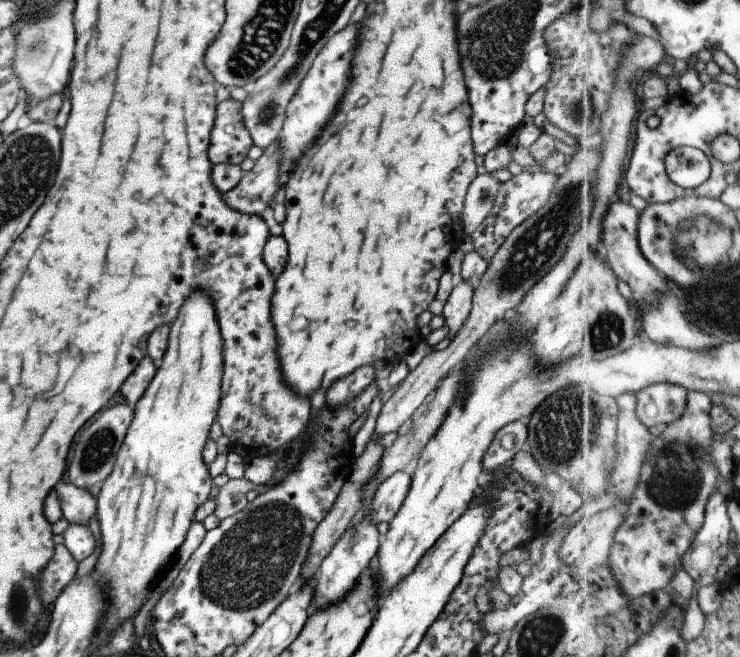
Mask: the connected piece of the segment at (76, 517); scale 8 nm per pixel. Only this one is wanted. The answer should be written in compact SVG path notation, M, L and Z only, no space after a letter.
M60 482L56 488L63 518L69 523L95 527L97 500L87 489Z

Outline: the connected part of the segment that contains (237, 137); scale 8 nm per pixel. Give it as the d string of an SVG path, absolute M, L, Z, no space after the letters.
M232 97L217 104L208 152L212 165L240 165L248 157L253 141L241 111L242 103Z

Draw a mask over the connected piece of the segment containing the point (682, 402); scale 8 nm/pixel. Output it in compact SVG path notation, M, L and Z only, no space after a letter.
M660 383L638 393L638 412L647 427L661 431L676 420L688 408L688 394L684 386Z

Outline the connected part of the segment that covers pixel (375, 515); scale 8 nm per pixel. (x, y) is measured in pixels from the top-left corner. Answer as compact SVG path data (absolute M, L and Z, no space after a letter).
M399 471L385 479L375 491L371 503L371 520L376 524L393 520L408 495L410 485L408 472Z

